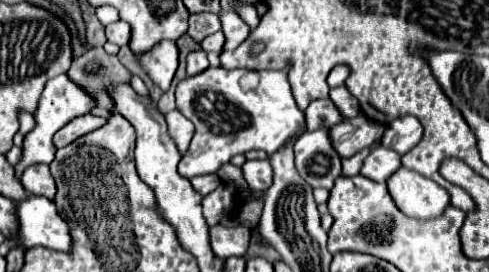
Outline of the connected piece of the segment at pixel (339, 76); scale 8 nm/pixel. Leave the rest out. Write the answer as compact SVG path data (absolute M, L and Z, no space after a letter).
M334 66L332 72L330 72L330 76L328 76L328 84L330 84L330 88L334 88L334 86L342 86L342 84L346 82L348 76L350 76L350 68L348 68L348 66Z

